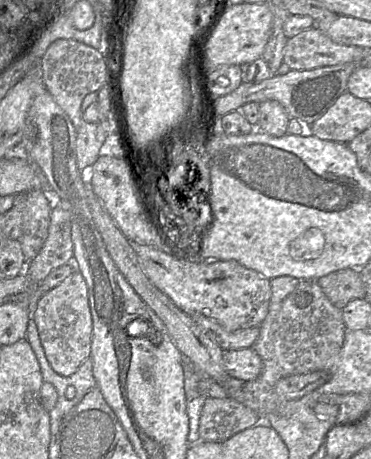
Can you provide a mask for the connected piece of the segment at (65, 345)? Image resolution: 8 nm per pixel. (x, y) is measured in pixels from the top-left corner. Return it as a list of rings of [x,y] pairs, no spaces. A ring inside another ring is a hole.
[[[74,270],[68,278],[43,294],[32,318],[52,369],[62,376],[74,374],[80,364],[90,357],[93,331],[88,289],[81,272]]]

